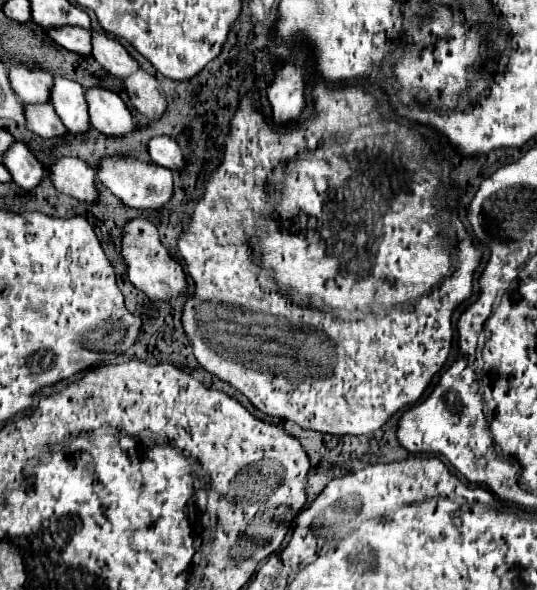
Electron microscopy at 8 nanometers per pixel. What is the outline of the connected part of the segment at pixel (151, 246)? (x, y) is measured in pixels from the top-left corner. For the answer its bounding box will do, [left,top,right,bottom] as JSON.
[122,218,186,300]

